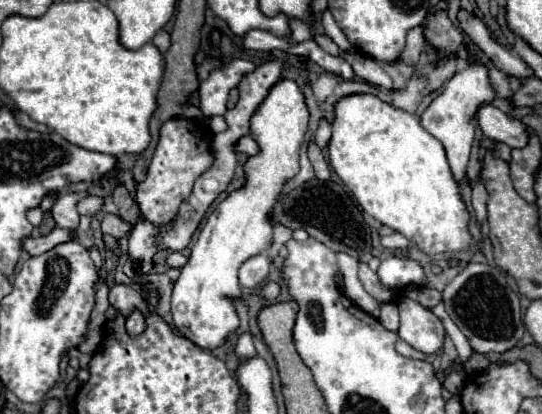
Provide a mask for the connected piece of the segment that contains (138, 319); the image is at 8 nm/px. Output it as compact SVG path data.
M131 313L127 317L127 333L129 335L139 335L143 329L145 329L145 323L143 323L141 313Z

